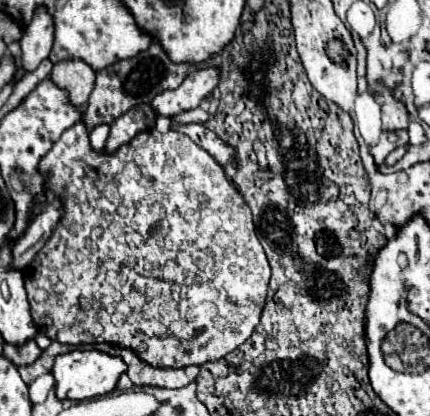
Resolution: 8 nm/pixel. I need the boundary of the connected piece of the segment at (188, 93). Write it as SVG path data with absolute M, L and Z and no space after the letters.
M218 66L194 70L186 76L186 80L178 88L154 96L152 108L156 110L156 114L172 118L184 110L196 108L206 96L210 96L210 92L218 86L218 82L220 82Z

